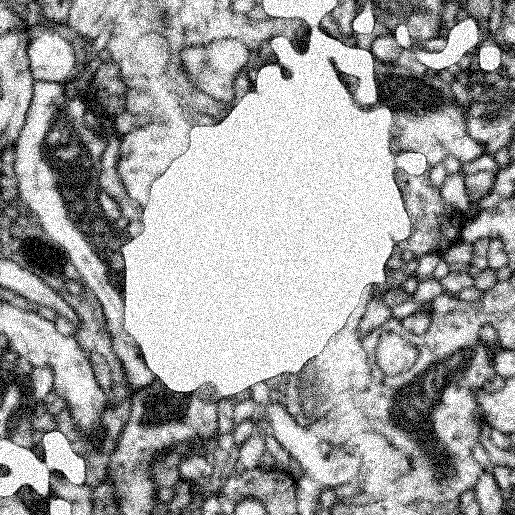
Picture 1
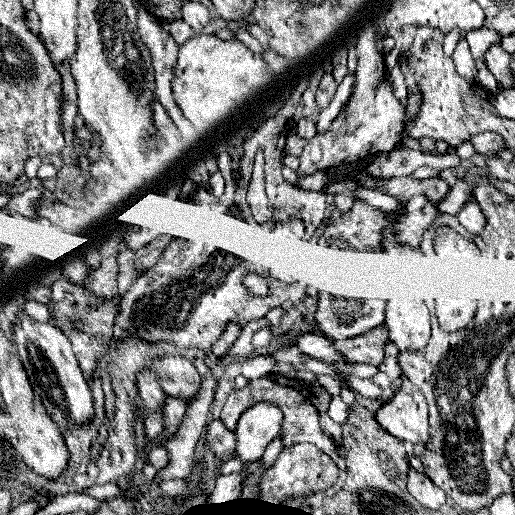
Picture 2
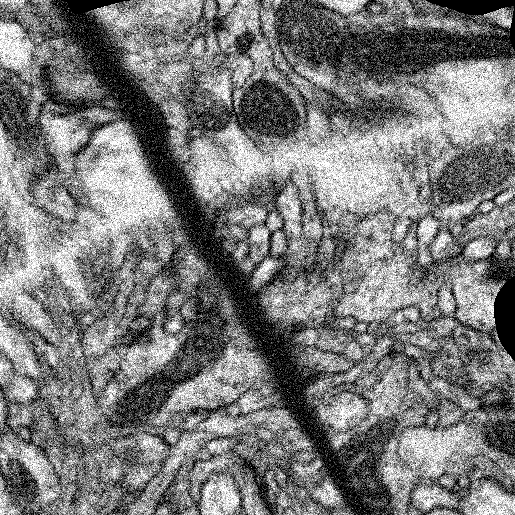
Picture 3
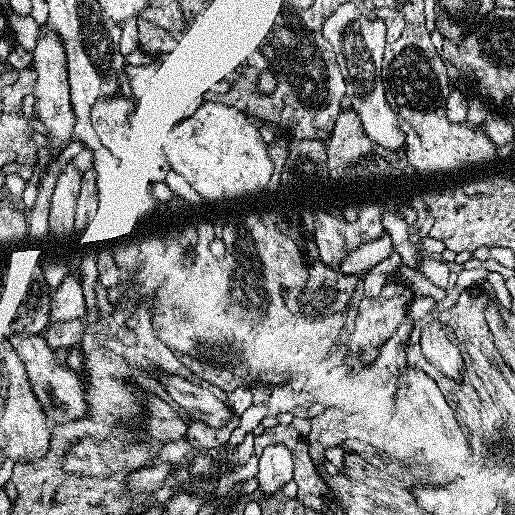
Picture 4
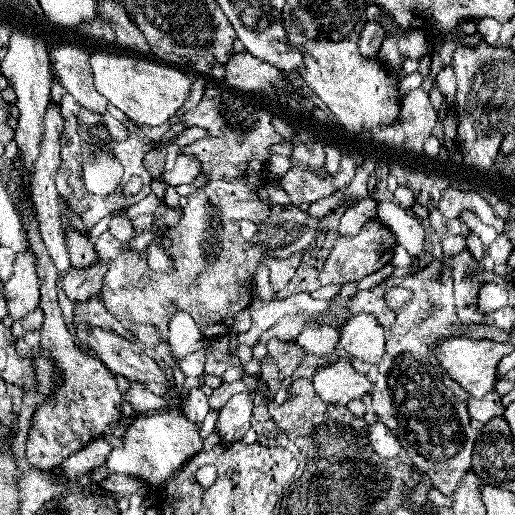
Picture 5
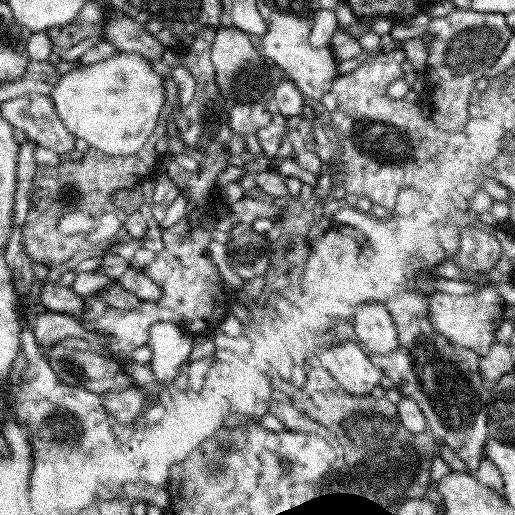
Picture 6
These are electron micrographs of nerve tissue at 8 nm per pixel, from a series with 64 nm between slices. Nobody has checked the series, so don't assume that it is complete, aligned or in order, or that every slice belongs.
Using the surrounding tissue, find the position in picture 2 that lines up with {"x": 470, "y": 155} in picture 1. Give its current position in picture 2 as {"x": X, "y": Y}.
{"x": 478, "y": 25}

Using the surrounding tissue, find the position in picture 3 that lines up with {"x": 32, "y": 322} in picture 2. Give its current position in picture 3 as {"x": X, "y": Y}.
{"x": 15, "y": 445}

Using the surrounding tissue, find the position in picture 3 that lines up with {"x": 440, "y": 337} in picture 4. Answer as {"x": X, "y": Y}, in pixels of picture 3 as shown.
{"x": 345, "y": 403}

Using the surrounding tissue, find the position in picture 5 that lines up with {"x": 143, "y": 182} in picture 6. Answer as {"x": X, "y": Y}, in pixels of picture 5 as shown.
{"x": 167, "y": 149}

